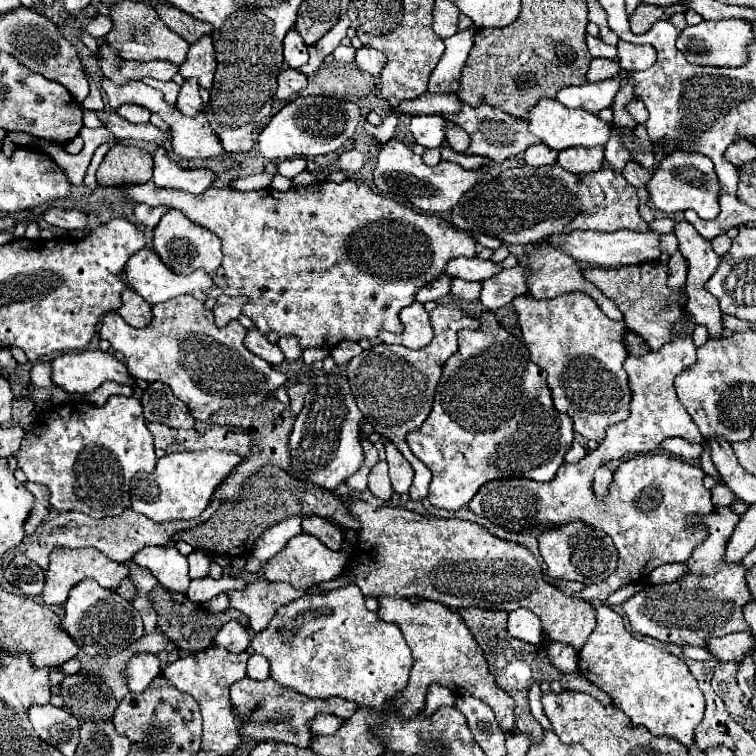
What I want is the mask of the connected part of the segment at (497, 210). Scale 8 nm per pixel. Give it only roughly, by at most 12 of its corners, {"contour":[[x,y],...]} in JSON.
{"contour":[[517,166],[475,184],[453,224],[505,244],[649,232],[611,168]]}

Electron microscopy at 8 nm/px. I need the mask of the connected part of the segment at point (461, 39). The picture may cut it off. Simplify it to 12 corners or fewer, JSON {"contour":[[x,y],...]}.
{"contour":[[475,26],[445,38],[429,92],[459,90],[461,68],[473,48]]}

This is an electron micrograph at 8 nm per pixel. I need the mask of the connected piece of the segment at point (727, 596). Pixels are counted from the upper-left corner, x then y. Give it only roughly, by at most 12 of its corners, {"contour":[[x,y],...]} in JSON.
{"contour":[[715,508],[709,538],[671,584],[621,604],[633,632],[705,646],[749,628],[745,568],[725,564],[739,514]]}

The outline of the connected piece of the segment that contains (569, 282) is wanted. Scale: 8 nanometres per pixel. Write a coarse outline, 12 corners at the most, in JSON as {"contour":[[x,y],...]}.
{"contour":[[541,246],[519,266],[531,268],[528,293],[538,300],[581,290],[611,320],[623,314],[577,262]]}

